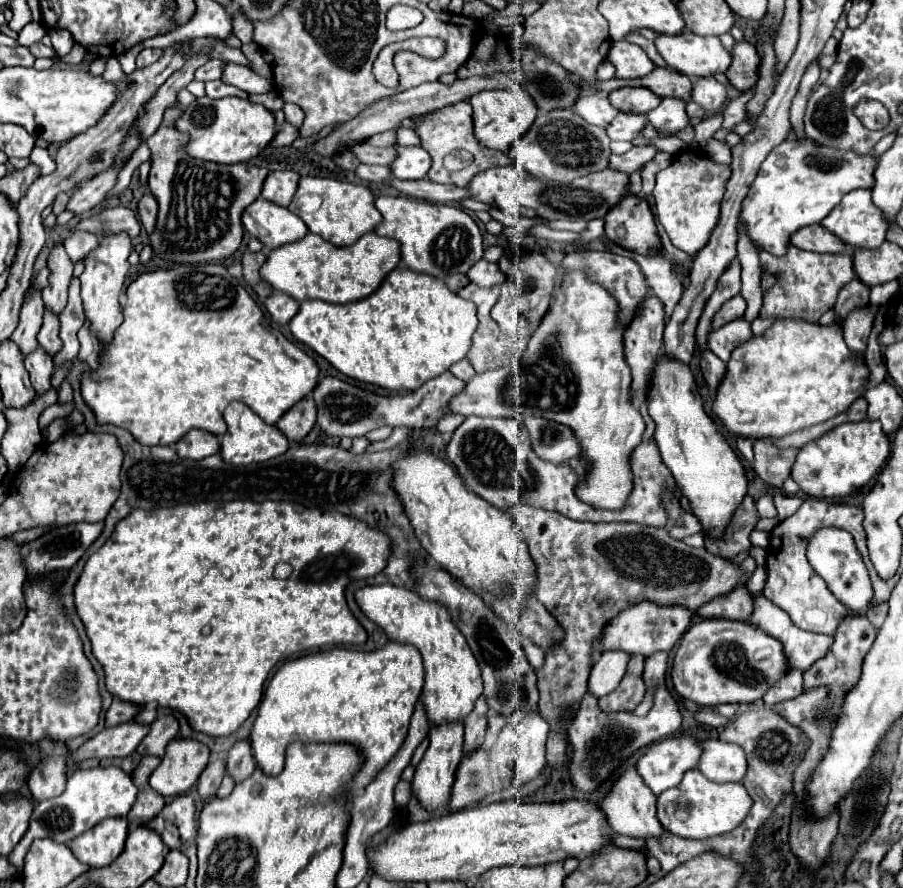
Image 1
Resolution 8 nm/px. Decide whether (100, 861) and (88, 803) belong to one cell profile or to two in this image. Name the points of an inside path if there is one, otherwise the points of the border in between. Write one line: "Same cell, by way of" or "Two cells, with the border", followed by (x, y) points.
Two cells, with the border (69, 845), (76, 837), (85, 833), (88, 829), (99, 825), (104, 819), (127, 818)

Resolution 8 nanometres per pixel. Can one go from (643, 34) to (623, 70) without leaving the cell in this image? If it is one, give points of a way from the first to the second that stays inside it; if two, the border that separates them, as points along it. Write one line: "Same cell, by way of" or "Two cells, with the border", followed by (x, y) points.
Two cells, with the border (625, 40), (635, 43), (644, 49), (648, 57), (656, 64), (656, 67)

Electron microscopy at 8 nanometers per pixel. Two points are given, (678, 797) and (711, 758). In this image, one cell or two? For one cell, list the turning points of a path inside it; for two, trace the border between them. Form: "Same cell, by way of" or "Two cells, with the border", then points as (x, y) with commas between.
Two cells, with the border (697, 768), (698, 771), (700, 771), (700, 773), (703, 773), (709, 780), (715, 782), (742, 782)

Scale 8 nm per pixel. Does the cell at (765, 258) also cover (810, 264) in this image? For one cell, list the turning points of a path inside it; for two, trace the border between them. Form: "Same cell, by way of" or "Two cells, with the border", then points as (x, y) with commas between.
Same cell, by way of (803, 261)

